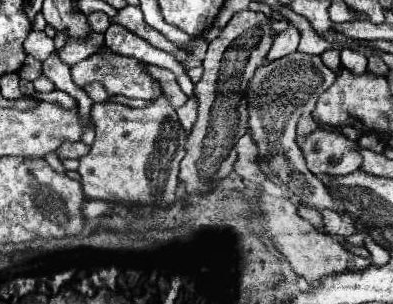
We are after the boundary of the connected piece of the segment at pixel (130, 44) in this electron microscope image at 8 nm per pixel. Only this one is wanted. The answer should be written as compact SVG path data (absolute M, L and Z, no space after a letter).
M110 24L104 38L106 38L106 46L112 52L118 52L120 56L130 56L130 58L136 58L136 60L142 60L142 62L156 64L156 66L172 70L176 74L176 80L178 80L182 92L188 98L194 96L194 84L190 84L190 78L186 76L186 70L182 68L182 64L172 54L150 46L146 40L142 40L140 36L136 36L134 32L126 30L120 24Z

